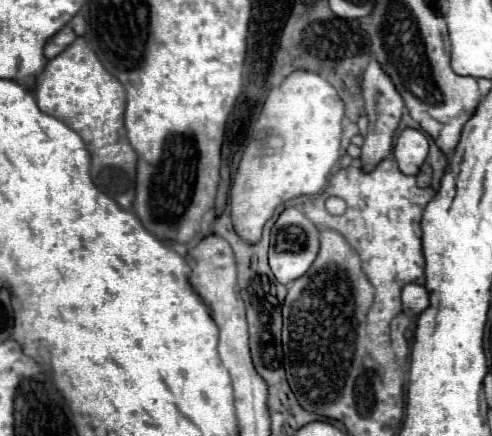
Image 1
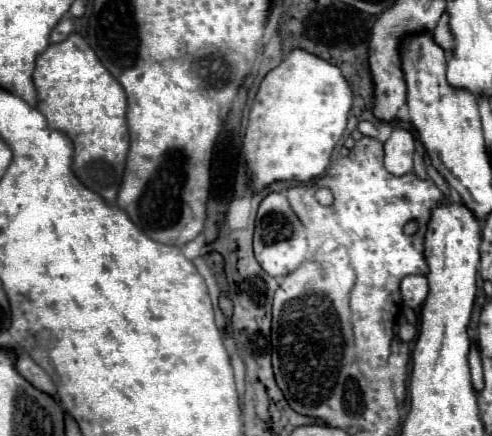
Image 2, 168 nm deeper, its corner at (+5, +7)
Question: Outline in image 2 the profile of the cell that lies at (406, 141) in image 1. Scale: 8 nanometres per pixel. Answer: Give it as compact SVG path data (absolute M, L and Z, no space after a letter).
M395 128L389 140L383 144L383 148L385 148L385 158L383 158L385 168L393 176L403 176L413 170L415 144L413 144L413 134L409 130Z

